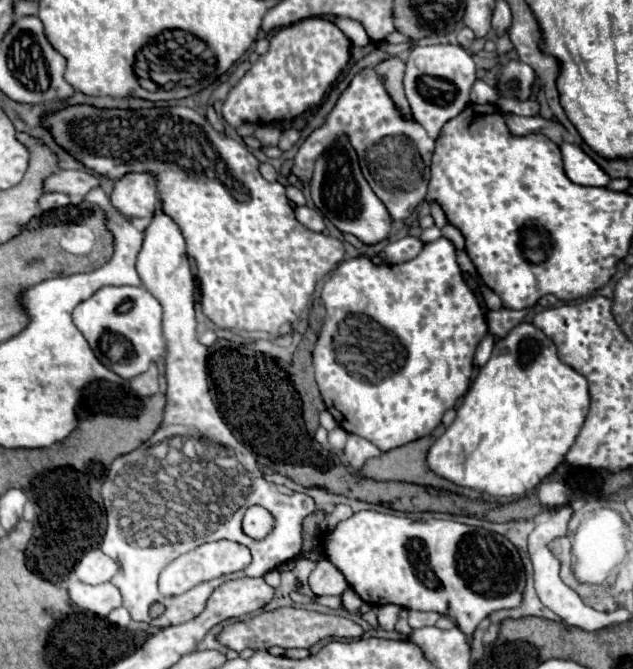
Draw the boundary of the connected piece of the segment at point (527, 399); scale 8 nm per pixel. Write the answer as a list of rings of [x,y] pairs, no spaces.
[[[521,322],[503,340],[495,342],[489,362],[479,370],[457,408],[455,422],[429,448],[427,466],[431,472],[457,486],[487,492],[495,498],[527,494],[565,460],[587,412],[587,380],[557,358],[555,344],[539,328],[529,322]]]

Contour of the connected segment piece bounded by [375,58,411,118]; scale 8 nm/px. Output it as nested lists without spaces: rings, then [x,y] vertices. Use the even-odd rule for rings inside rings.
[[[387,58],[375,66],[375,72],[383,80],[389,96],[393,98],[393,102],[395,102],[397,110],[403,114],[403,118],[411,118],[411,108],[409,108],[405,92],[403,92],[405,64],[399,58]]]

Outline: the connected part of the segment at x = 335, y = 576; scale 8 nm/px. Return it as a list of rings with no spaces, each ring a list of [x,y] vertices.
[[[329,560],[317,562],[317,568],[309,576],[309,586],[311,586],[313,594],[317,594],[317,596],[343,594],[343,590],[349,588],[343,574]]]

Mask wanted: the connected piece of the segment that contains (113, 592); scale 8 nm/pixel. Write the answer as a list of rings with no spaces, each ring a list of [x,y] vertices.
[[[69,582],[67,592],[73,604],[97,616],[107,616],[113,608],[121,606],[119,590],[111,582],[97,584],[97,586],[91,586],[85,582]]]

